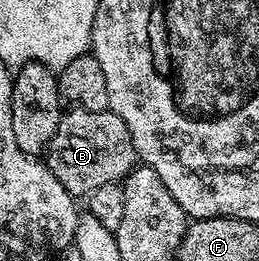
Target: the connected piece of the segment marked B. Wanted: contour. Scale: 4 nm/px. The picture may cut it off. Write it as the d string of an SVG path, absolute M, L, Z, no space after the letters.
M74 107L67 110L58 122L50 146L44 152L44 162L70 195L85 197L100 185L122 183L134 170L139 158L132 145L132 133L128 133L128 125L120 121L115 111L89 111Z

